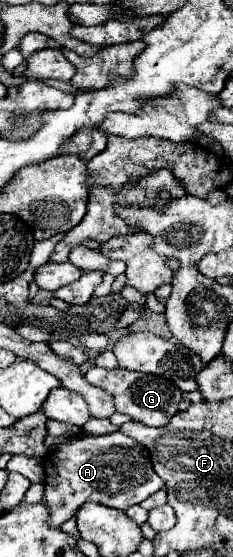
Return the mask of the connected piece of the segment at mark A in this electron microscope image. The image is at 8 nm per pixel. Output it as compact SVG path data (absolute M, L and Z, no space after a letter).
M121 431L99 437L73 437L57 451L45 455L45 473L43 503L51 511L51 527L61 527L63 521L89 501L125 511L165 487L163 479L153 471L149 451Z

